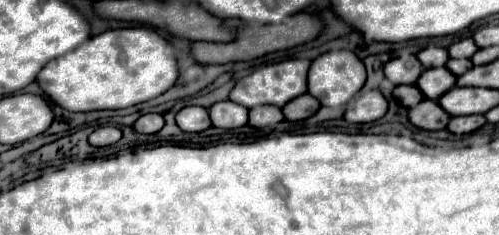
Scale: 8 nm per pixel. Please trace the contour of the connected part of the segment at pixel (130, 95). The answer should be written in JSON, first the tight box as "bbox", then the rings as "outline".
{"bbox":[39,25,179,111],"outline":[[[135,25],[95,35],[83,47],[43,67],[39,85],[45,95],[67,111],[125,109],[159,97],[179,79],[175,47],[155,29]]]}

